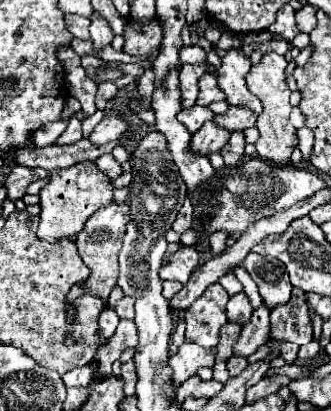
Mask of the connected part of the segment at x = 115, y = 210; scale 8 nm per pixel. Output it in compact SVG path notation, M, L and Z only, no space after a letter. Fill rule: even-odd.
M112 201L108 207L100 207L84 225L80 235L76 235L76 245L80 249L82 261L90 267L90 277L84 285L76 285L68 293L68 319L74 319L74 309L70 307L72 299L76 299L82 293L92 293L100 297L108 297L112 287L116 285L118 279L118 253L120 253L120 243L126 233L126 223L130 221L130 207L126 203L116 203Z

